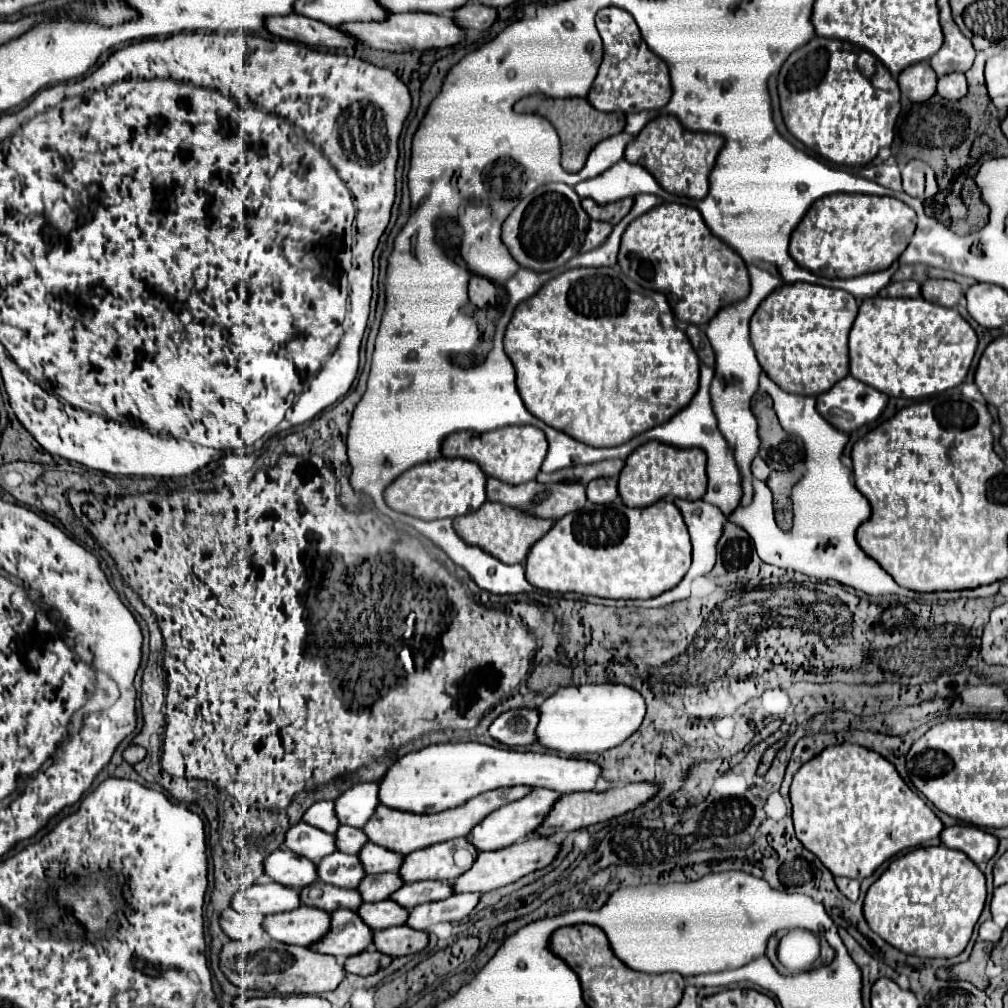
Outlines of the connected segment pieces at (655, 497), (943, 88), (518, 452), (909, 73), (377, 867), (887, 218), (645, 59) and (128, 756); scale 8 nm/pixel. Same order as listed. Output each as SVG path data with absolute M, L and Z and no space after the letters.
M648 441L628 455L618 477L618 493L628 507L648 507L672 497L696 501L706 493L706 481L706 453L702 449L678 449L660 441Z
M950 73L950 75L938 77L937 93L940 93L944 99L958 101L966 95L966 91L968 91L968 85L966 85L964 73Z
M512 425L512 427L502 427L490 433L460 431L460 433L450 433L442 443L444 457L470 459L482 467L484 475L498 477L510 485L532 481L540 471L546 451L548 451L546 435L532 425Z
M916 63L898 75L900 91L914 103L924 103L936 93L936 73L930 63Z
M366 843L362 847L362 851L358 853L358 859L360 859L362 869L366 871L366 875L372 875L372 873L398 871L404 857L394 853L394 851L384 849L384 847L378 847L374 843Z
M836 193L818 199L790 237L792 259L822 277L848 279L888 269L908 247L916 229L916 213L894 197Z
M618 7L600 9L596 15L596 27L604 41L604 59L594 79L594 85L588 93L588 101L598 111L646 111L646 109L662 109L670 101L670 75L666 63L654 55L644 39L640 37L640 29L634 17Z
M130 745L126 751L124 751L124 759L130 763L130 765L136 765L138 761L142 761L146 757L146 749L140 747L140 745Z

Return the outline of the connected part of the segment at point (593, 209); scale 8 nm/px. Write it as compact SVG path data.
M582 199L582 207L584 211L588 213L590 219L596 219L596 221L606 221L610 225L616 225L622 217L628 215L630 207L632 207L632 199L620 199L616 203L608 203L608 205L598 205L596 201L592 199Z

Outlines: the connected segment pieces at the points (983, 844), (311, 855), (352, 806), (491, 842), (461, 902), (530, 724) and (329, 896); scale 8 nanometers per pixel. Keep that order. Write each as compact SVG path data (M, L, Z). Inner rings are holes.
M952 825L942 829L940 841L950 849L964 851L976 865L992 859L998 849L998 839L994 835L970 825Z
M300 821L288 829L286 839L284 839L284 847L300 857L306 857L306 859L318 863L318 859L336 851L334 841L336 841L334 835L328 835L328 833L314 829L308 823Z
M356 783L334 801L334 811L338 815L340 825L362 827L372 817L376 805L378 783Z
M532 789L532 791L530 791L526 797L522 797L520 801L514 801L514 803L510 803L510 805L506 805L506 807L500 807L498 811L492 811L486 819L482 819L482 823L478 823L478 825L470 831L468 839L470 839L470 843L474 843L474 849L476 849L478 853L502 849L502 847L508 847L508 845L512 845L512 843L516 843L516 841L522 841L522 839L530 837L530 835L536 831L536 827L538 827L538 825L544 821L544 817L550 813L550 809L552 809L552 805L556 803L558 797L560 797L560 795L558 795L556 791L552 791L552 789Z
M462 893L462 895L452 895L448 899L442 899L442 901L418 905L410 911L410 919L406 921L406 925L414 927L416 931L426 931L434 923L460 921L470 915L478 899L480 899L478 893Z
M512 709L502 713L492 725L490 735L502 745L518 747L518 745L530 745L534 743L538 725L538 711L534 709Z
M316 881L316 883L300 889L300 901L308 907L316 907L316 909L332 913L338 907L356 911L362 903L362 897L356 889L342 889L342 887L334 887L334 885Z

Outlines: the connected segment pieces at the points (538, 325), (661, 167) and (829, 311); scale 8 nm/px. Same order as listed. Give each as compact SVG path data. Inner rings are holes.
M580 267L564 271L562 275L550 279L534 297L524 301L516 307L512 321L508 323L506 335L504 335L504 351L510 357L514 369L516 369L516 387L520 391L522 401L526 403L526 409L542 419L550 427L558 427L560 431L566 431L568 435L574 435L574 439L590 445L590 447L616 447L626 441L630 441L634 435L648 431L672 415L676 415L682 407L690 403L694 397L694 391L698 389L698 367L700 361L682 329L676 327L674 313L670 311L666 295L660 291L650 291L638 287L634 281L630 281L622 271L616 271L614 267Z
M660 115L634 137L634 141L626 147L624 159L646 167L654 179L672 195L704 199L708 195L708 175L722 147L724 139L720 135L686 131L674 115Z
M790 283L772 291L750 321L752 345L766 375L790 393L820 395L848 375L848 333L858 313L856 299L842 289Z

